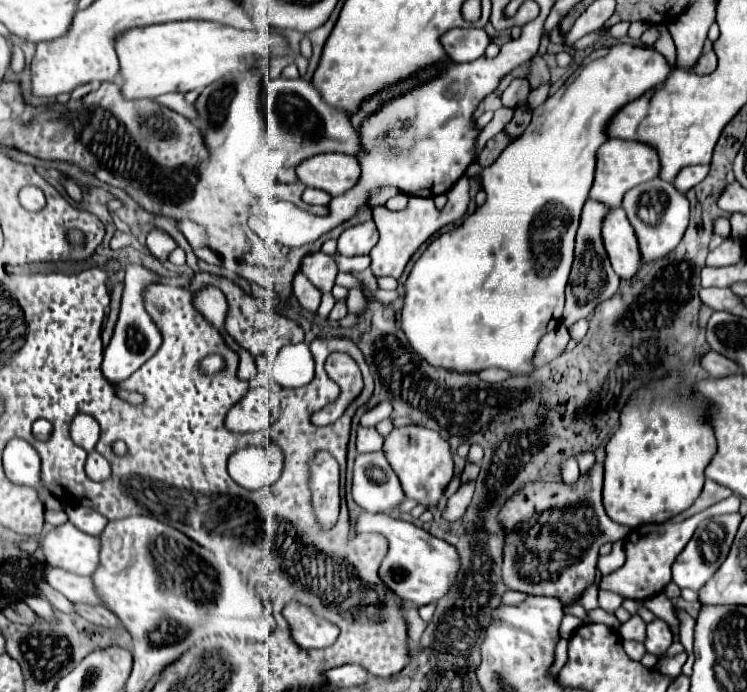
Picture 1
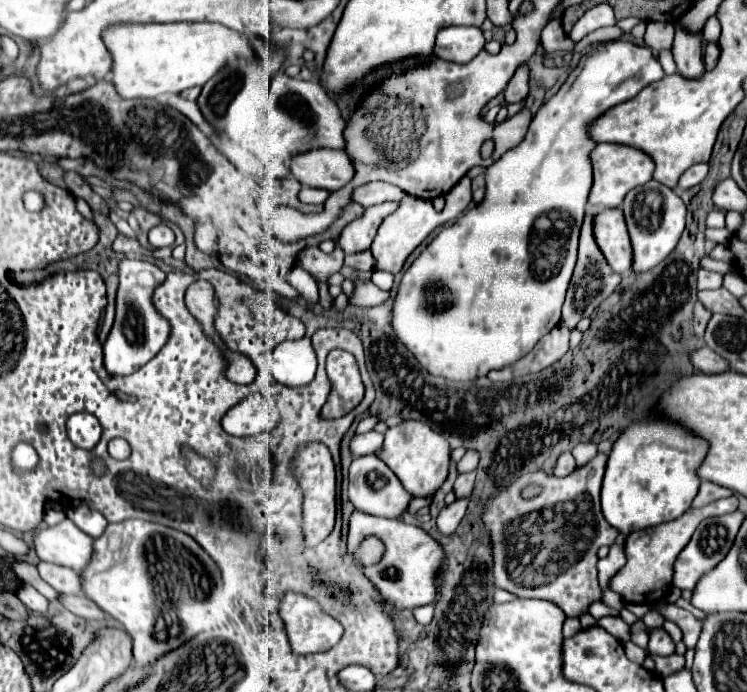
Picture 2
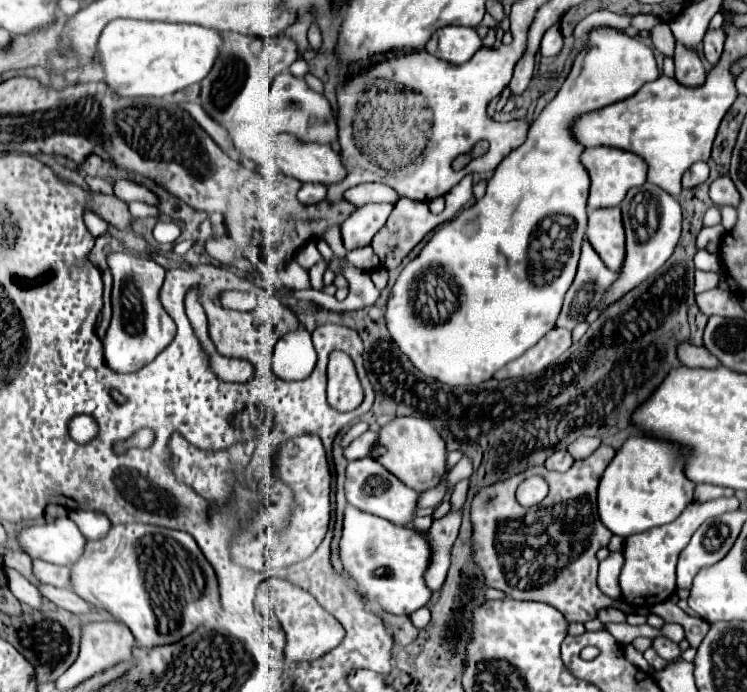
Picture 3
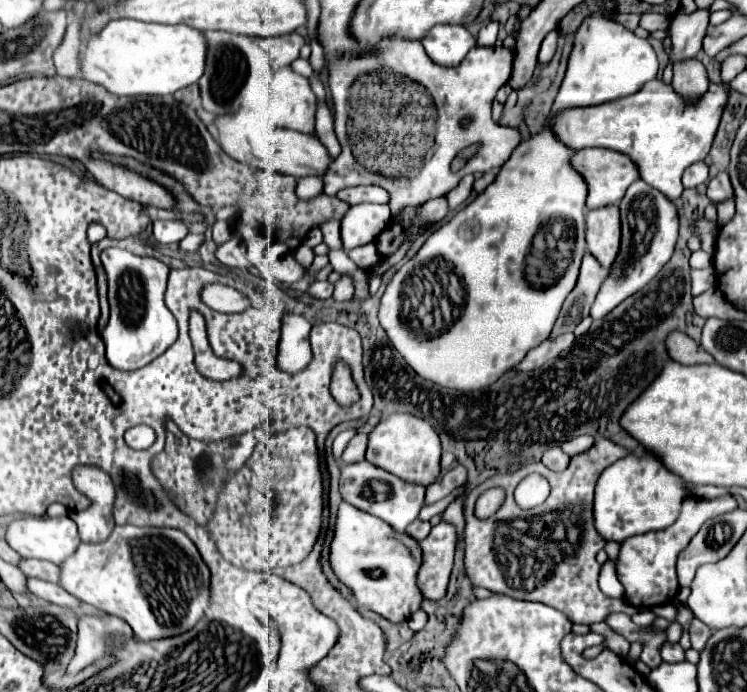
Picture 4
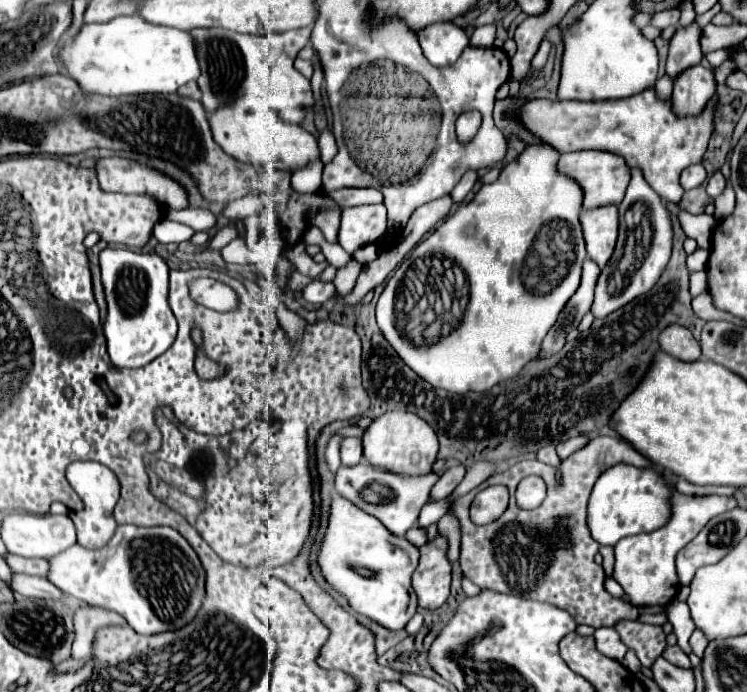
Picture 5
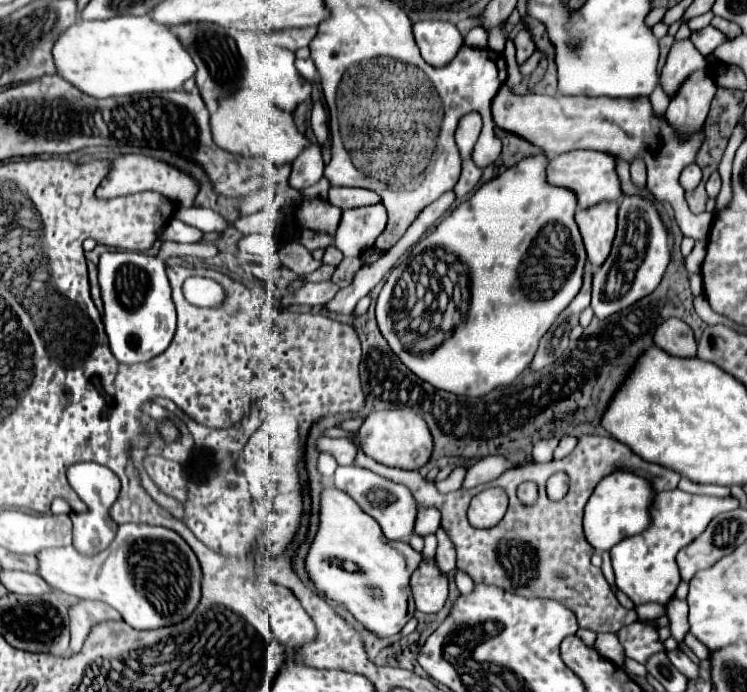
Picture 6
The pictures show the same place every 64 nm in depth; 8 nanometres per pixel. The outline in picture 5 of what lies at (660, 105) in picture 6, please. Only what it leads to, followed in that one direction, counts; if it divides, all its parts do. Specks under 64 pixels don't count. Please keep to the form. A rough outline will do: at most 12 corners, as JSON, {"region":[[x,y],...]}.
{"region":[[668,76],[656,80],[656,96],[668,100],[672,96],[672,80]]}

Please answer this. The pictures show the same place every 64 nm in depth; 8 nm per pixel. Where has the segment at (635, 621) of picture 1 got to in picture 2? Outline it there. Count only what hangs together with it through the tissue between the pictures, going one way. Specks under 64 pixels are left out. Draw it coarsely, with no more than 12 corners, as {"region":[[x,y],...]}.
{"region":[[644,622],[632,624],[632,642],[648,646]]}

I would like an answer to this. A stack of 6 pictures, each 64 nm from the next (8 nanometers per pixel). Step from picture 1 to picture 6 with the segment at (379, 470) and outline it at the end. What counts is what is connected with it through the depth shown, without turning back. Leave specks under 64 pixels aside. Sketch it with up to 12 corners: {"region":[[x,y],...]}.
{"region":[[338,466],[334,484],[380,524],[386,540],[412,534],[418,504],[392,480]]}

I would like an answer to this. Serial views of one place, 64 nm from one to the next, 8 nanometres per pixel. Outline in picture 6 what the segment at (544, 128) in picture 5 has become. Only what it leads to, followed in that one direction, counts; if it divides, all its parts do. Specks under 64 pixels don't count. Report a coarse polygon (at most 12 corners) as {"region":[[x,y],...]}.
{"region":[[514,94],[494,126],[546,154],[644,158],[648,188],[684,236],[708,240],[678,182],[704,134],[676,144],[646,96]]}

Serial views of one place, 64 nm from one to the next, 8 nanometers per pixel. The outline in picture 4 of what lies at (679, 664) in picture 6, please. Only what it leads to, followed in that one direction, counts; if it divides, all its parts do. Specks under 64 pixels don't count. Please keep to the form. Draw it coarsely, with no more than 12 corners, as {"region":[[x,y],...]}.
{"region":[[666,642],[660,648],[664,662],[684,662],[680,644]]}

